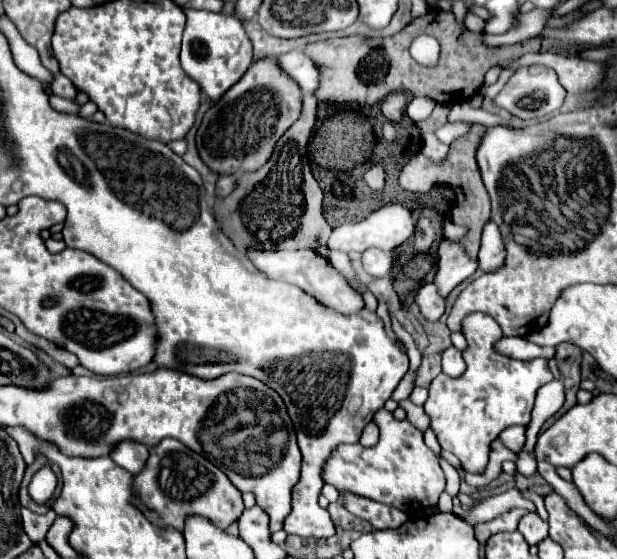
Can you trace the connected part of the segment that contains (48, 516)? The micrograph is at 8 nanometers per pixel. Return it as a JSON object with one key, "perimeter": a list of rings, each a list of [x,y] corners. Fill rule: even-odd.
{"perimeter":[[[23,509],[23,511],[21,511],[21,517],[23,517],[23,529],[25,529],[27,537],[29,537],[31,541],[39,543],[39,541],[45,539],[45,533],[49,531],[57,515],[55,515],[53,509],[49,509],[45,515],[35,515],[35,513],[31,513],[29,509]]]}

